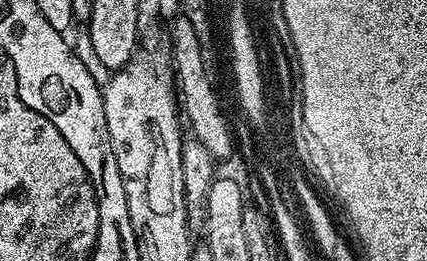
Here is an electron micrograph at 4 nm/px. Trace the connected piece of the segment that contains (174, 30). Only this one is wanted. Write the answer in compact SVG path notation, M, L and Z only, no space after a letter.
M185 16L168 26L168 38L170 34L170 54L174 57L173 73L176 75L176 93L180 99L180 110L184 115L185 125L188 127L193 139L200 143L214 158L215 163L222 164L225 158L235 157L236 143L235 131L232 122L226 119L222 106L218 103L218 94L210 83L210 74L206 71L206 58L204 48L200 44L200 36L196 36L196 28Z

